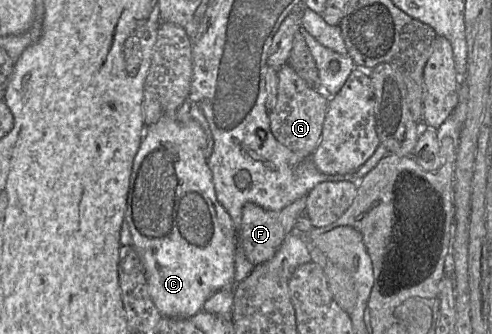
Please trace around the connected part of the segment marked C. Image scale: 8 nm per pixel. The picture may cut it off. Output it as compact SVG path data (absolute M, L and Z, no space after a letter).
M165 115L158 122L146 126L143 139L133 161L133 170L130 176L130 186L127 196L125 220L127 221L132 237L132 246L138 253L148 284L150 297L163 317L170 318L191 318L199 313L205 301L215 292L234 287L235 281L235 255L237 251L237 229L225 208L219 203L216 197L212 172L204 152L207 146L207 137L197 121L190 121L187 124L180 124L174 115Z

